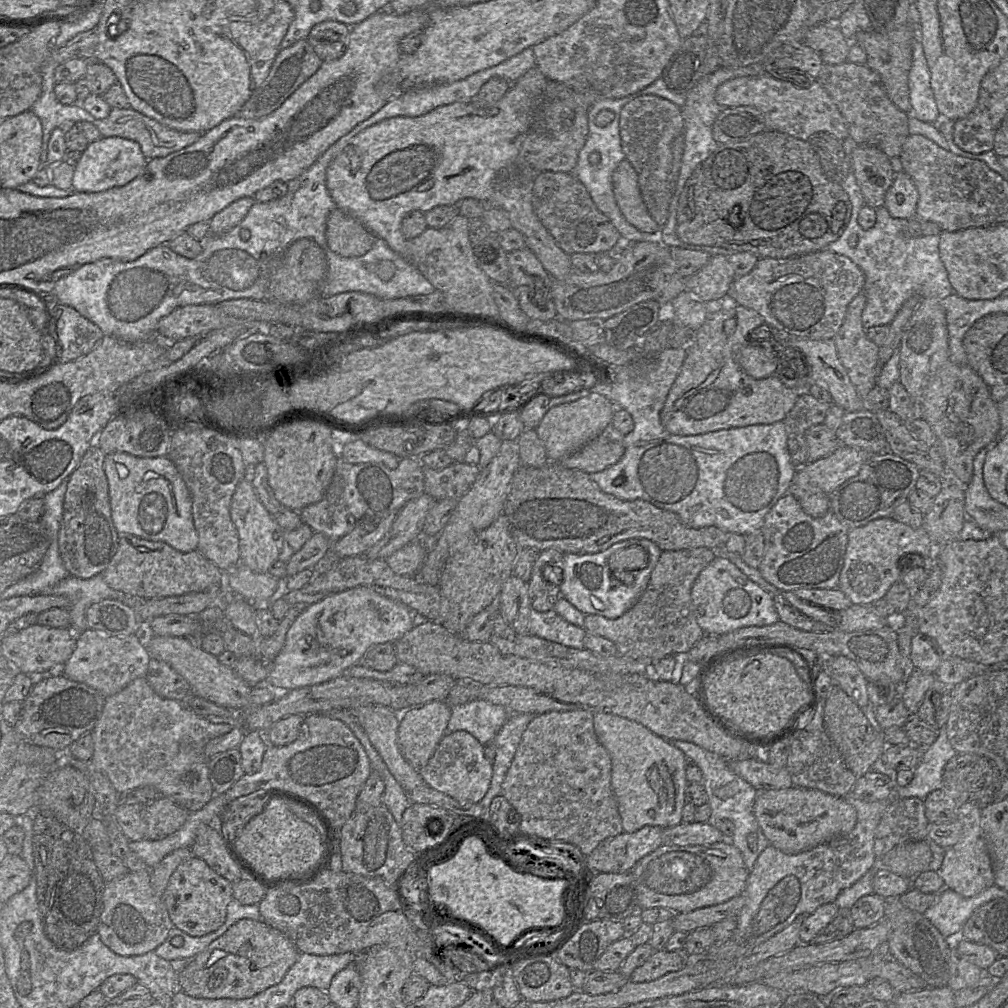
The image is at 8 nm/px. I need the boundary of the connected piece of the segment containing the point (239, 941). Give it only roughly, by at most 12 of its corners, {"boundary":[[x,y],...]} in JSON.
{"boundary":[[241,919],[179,971],[180,990],[246,999],[300,952]]}

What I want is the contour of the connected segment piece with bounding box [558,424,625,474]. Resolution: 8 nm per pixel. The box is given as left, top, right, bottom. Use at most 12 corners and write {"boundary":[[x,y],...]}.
{"boundary":[[610,424],[558,463],[588,474],[623,457],[624,436]]}

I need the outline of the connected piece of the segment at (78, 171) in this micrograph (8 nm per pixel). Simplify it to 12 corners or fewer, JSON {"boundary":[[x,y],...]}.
{"boundary":[[101,137],[74,164],[71,189],[123,186],[146,162],[137,142]]}

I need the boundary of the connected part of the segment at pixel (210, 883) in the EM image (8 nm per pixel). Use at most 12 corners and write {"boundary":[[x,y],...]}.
{"boundary":[[192,856],[162,898],[174,927],[223,925],[232,882]]}

